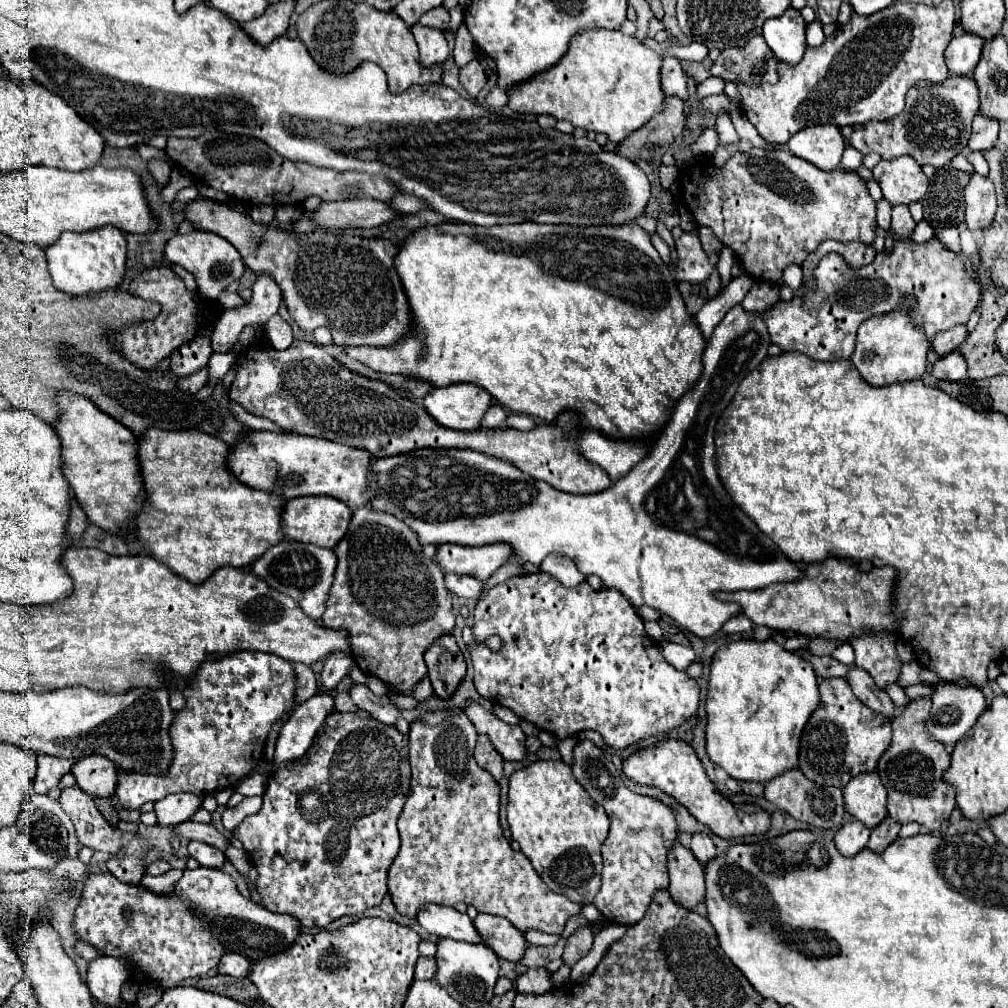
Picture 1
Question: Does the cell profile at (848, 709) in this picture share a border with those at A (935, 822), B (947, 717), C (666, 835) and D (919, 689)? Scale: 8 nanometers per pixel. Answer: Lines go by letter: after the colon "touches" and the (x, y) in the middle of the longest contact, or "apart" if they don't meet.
A: touches (888, 747)
B: apart
C: apart
D: apart

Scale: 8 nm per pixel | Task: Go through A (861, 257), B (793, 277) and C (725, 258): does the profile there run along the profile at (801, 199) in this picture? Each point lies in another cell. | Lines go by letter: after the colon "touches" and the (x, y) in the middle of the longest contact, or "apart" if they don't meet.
A: touches (836, 241)
B: touches (786, 268)
C: touches (732, 250)

